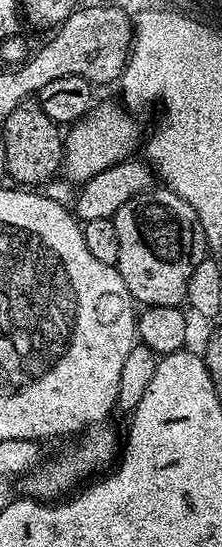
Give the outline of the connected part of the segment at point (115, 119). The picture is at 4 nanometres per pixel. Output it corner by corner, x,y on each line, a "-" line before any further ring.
94,102
91,110
68,128
63,139
63,171
64,174
67,173
74,179
74,184
86,183
91,177
95,177
97,173
103,173
103,169
114,167
117,163
126,162
136,152
133,150
137,146
137,150
142,146
143,131
141,135
140,125
129,116
132,114
120,102
117,103

